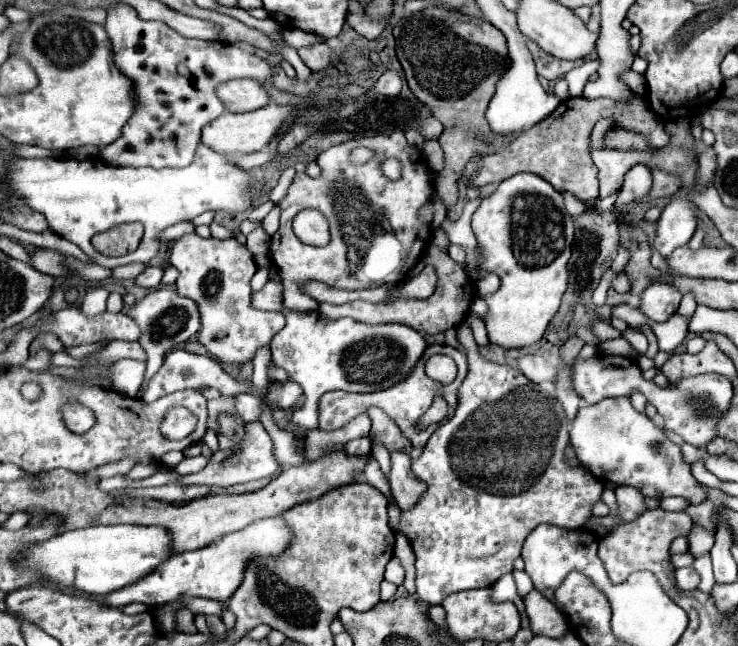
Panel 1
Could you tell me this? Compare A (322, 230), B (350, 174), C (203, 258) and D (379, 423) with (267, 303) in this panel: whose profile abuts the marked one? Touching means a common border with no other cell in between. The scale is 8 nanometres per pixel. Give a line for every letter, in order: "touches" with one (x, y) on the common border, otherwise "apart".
A: apart
B: touches (283, 295)
C: touches (269, 310)
D: apart

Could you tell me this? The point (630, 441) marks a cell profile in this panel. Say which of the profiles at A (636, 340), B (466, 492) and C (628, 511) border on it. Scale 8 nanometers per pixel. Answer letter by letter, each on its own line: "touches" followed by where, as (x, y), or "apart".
A: apart
B: touches (594, 476)
C: touches (635, 488)

